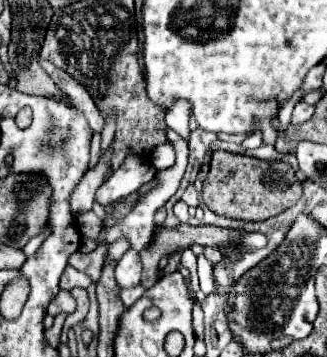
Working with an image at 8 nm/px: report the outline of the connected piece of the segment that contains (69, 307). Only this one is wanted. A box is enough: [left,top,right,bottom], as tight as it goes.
[47,290,77,317]

